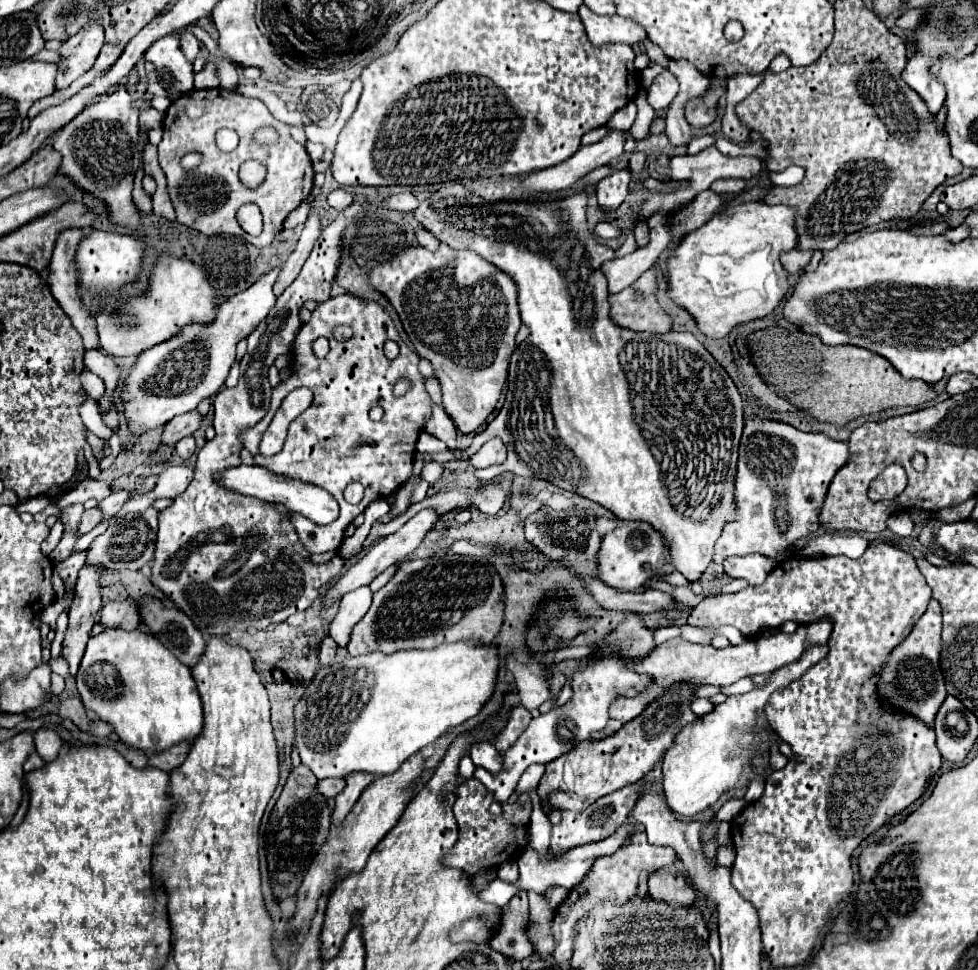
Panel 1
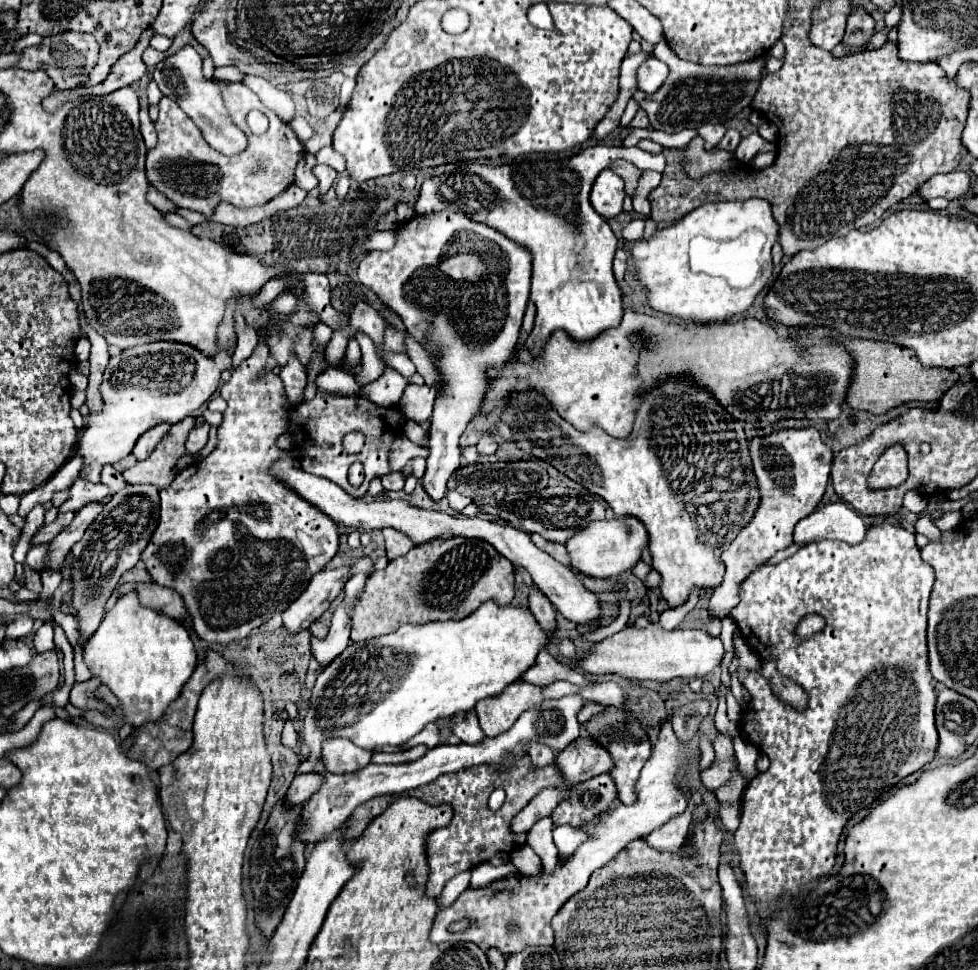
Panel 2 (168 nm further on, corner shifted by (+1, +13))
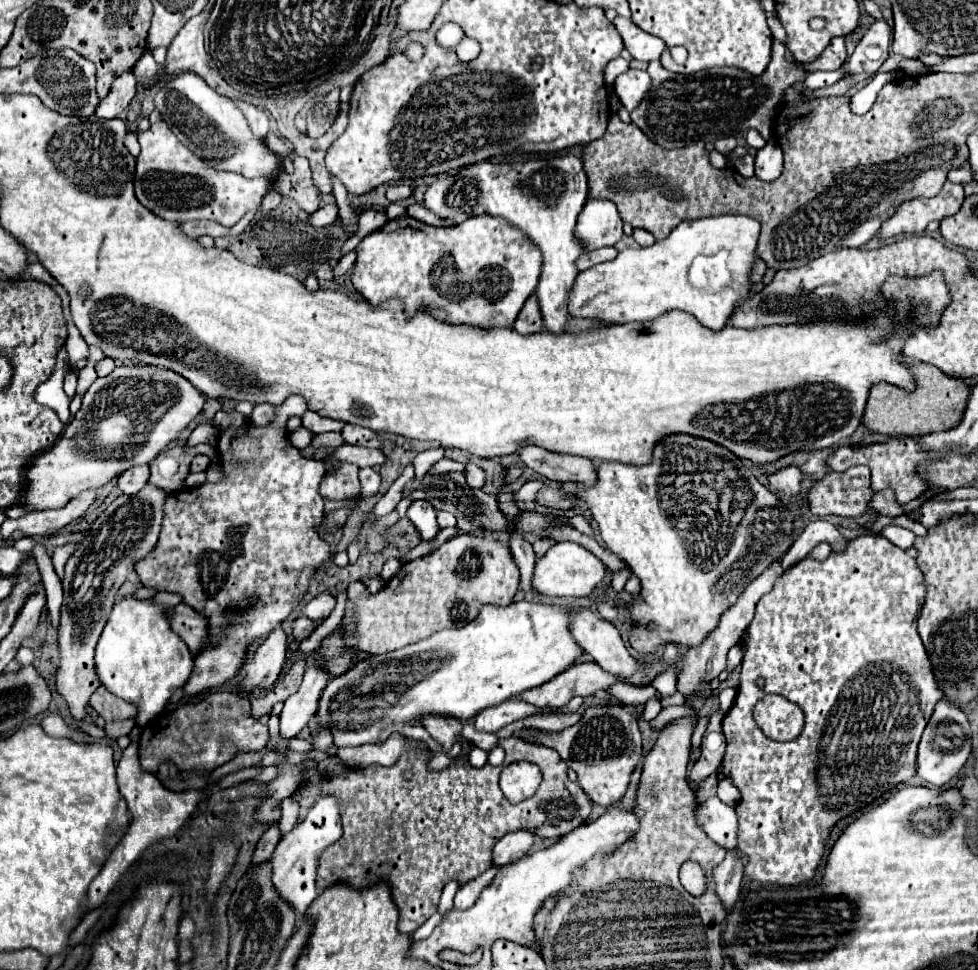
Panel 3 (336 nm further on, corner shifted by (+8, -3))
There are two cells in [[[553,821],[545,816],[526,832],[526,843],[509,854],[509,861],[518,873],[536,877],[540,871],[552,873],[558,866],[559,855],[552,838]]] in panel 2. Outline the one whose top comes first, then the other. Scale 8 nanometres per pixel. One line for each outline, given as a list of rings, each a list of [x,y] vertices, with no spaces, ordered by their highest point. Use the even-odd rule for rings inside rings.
[[[545,816],[535,822],[534,826],[525,834],[526,843],[533,848],[543,863],[542,871],[548,873],[554,872],[560,862],[554,838],[552,838],[553,827],[554,824],[550,816]]]
[[[527,843],[524,846],[516,848],[513,853],[509,854],[509,861],[518,873],[526,877],[536,877],[542,870],[542,862],[539,856],[533,851],[533,848],[528,846]]]

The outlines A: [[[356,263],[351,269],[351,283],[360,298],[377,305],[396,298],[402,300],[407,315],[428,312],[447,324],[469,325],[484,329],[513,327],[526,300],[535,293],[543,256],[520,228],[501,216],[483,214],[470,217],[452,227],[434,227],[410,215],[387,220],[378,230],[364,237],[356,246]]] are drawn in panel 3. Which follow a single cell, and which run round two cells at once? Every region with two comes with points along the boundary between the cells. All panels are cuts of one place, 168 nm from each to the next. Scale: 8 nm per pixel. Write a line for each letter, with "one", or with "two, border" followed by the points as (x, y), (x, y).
A: one

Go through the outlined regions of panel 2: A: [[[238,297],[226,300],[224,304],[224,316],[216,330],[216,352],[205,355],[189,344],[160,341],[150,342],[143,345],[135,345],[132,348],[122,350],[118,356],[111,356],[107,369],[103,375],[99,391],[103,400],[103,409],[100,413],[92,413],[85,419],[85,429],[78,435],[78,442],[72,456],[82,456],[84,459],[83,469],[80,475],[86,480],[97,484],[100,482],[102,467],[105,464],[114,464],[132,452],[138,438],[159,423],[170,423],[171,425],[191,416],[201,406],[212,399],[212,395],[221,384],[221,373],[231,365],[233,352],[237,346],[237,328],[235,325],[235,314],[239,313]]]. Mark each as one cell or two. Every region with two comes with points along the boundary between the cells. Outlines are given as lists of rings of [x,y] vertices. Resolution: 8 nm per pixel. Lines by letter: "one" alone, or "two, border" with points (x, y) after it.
A: one

